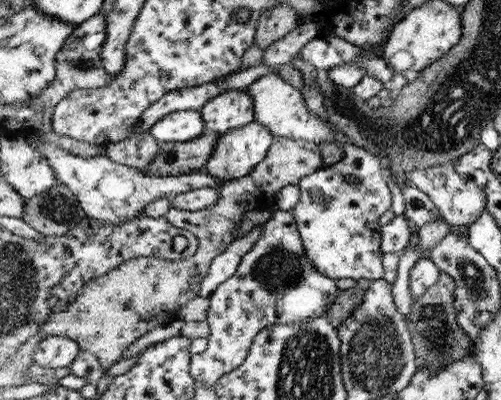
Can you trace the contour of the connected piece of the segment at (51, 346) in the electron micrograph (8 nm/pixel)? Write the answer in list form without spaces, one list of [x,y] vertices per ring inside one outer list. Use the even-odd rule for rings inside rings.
[[[52,336],[40,343],[35,362],[46,368],[68,368],[75,364],[83,350],[83,346],[70,337]]]

